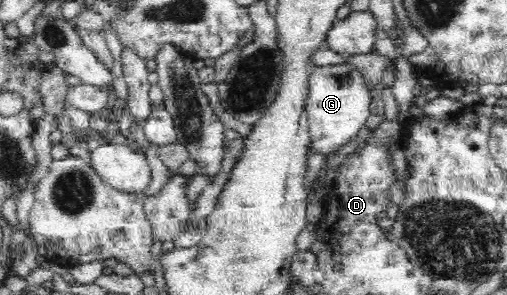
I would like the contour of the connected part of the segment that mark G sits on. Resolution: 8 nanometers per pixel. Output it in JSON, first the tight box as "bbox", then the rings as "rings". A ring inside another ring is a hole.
{"bbox":[306,65,373,159],"rings":[[[353,65],[317,67],[309,77],[306,112],[309,122],[310,149],[325,159],[354,139],[371,115],[373,99],[361,73]]]}

